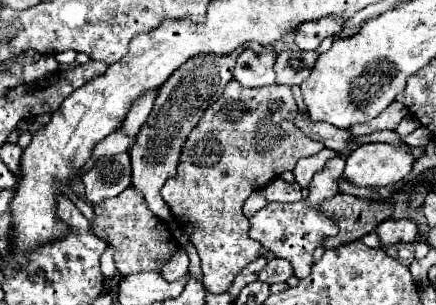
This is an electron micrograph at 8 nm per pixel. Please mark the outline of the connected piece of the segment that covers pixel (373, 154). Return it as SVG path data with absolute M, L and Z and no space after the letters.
M371 142L351 152L343 178L355 186L385 188L407 176L413 162L415 158L407 152L407 148Z

